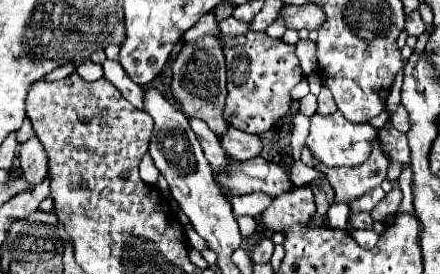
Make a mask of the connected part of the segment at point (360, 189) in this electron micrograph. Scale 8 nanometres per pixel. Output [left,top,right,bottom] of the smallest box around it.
[313,138,389,202]

